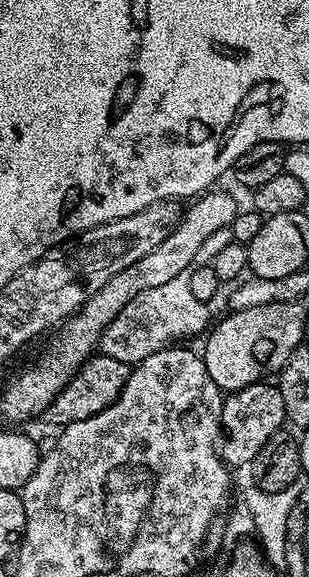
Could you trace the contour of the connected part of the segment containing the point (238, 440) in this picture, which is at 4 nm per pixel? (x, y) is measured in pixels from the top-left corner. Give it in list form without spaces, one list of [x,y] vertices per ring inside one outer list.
[[[270,381],[255,382],[252,386],[247,386],[243,390],[228,393],[223,399],[223,411],[219,417],[221,427],[221,457],[228,467],[246,467],[265,448],[265,440],[269,436],[280,433],[284,425],[287,409],[285,400],[281,400],[281,392],[278,385]]]

